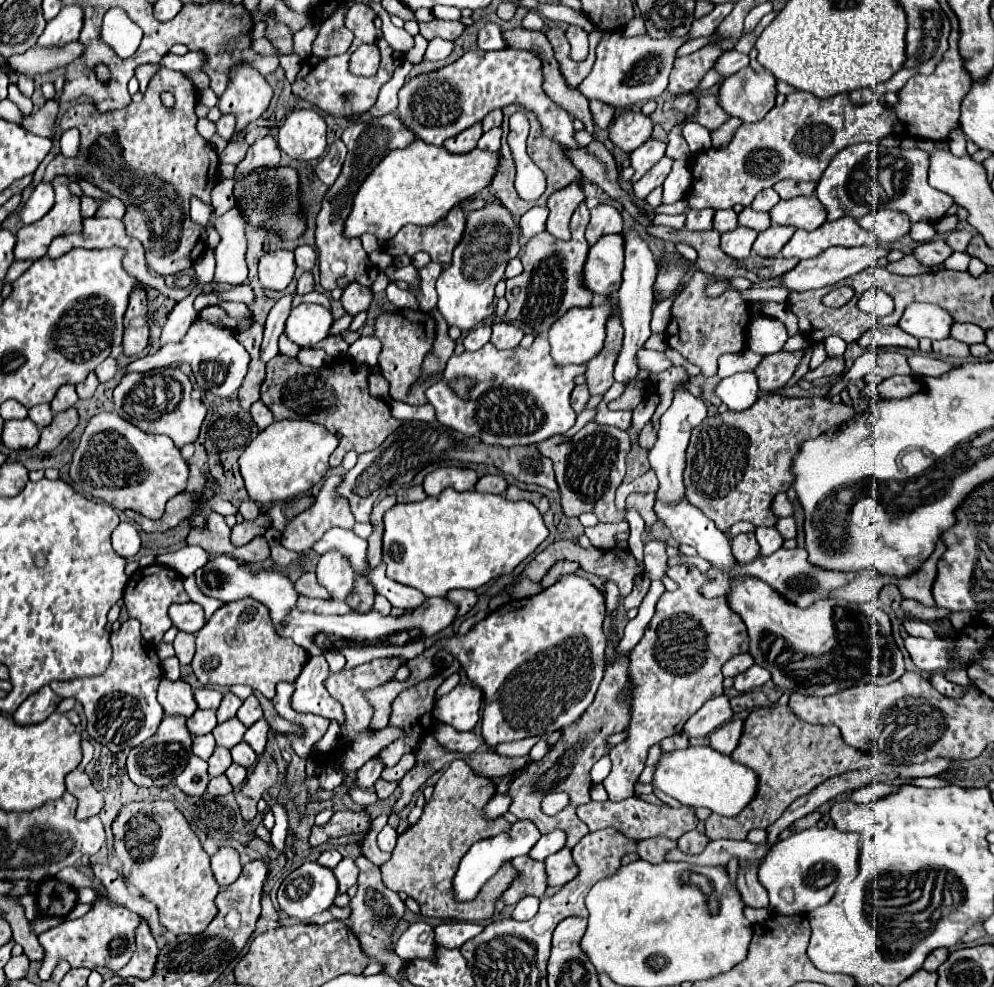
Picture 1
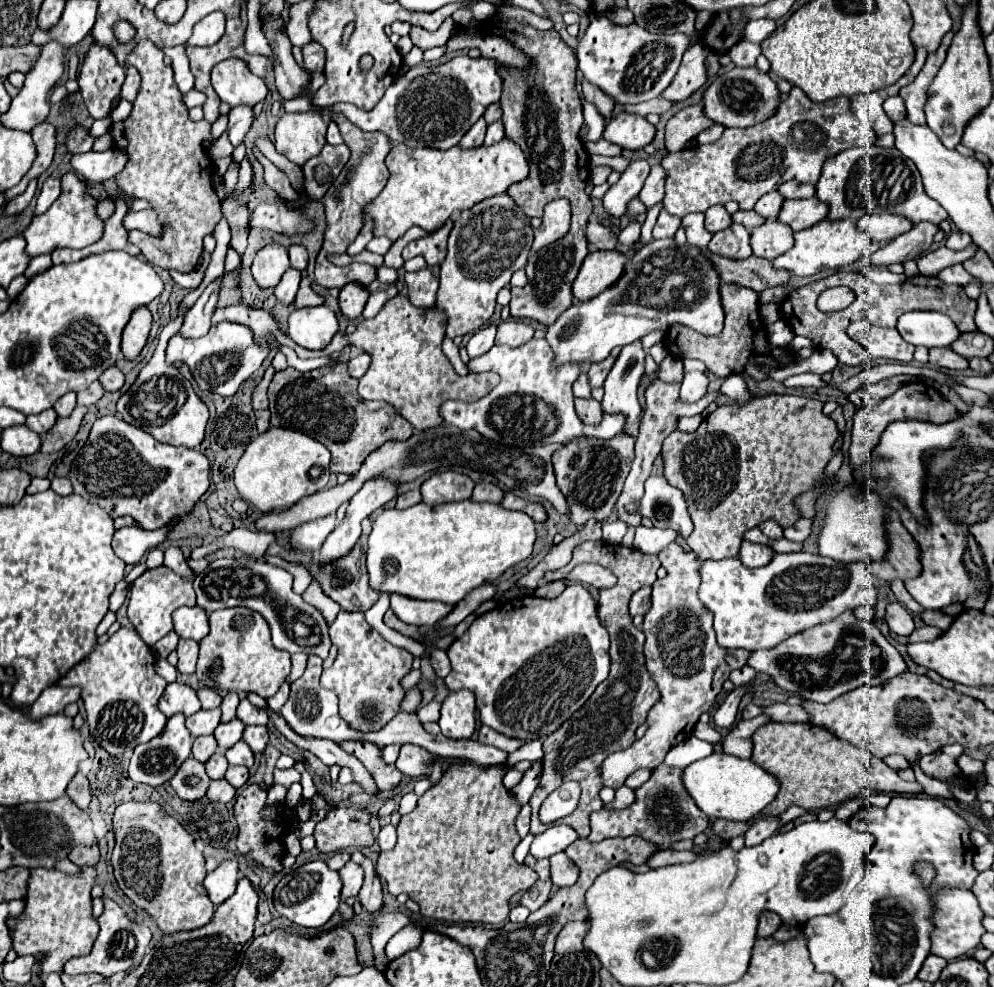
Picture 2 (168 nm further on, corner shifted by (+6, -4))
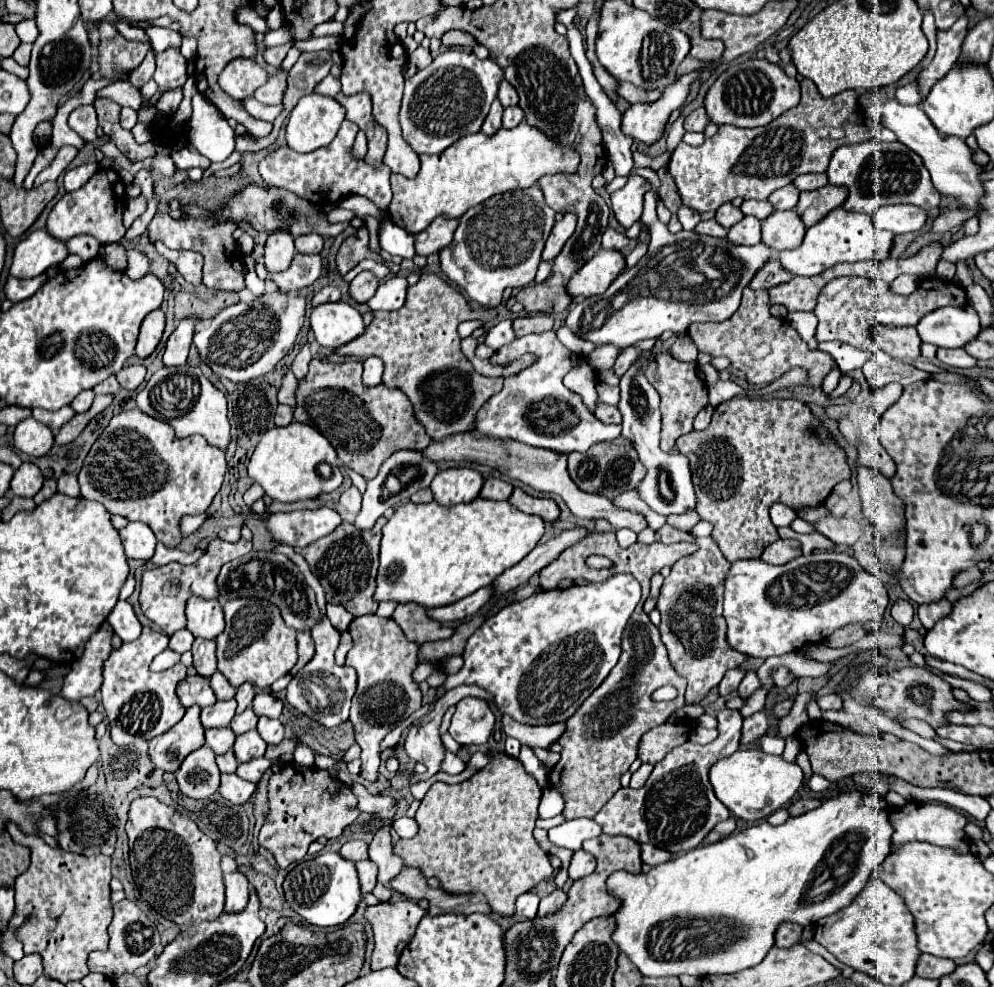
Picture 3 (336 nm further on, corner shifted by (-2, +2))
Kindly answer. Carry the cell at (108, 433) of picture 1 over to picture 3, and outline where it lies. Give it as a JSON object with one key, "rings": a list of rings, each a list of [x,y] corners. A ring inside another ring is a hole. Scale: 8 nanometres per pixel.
{"rings":[[[135,408],[123,410],[109,420],[107,428],[91,446],[77,478],[83,498],[101,502],[111,514],[121,514],[129,520],[145,522],[161,544],[165,544],[167,548],[175,548],[181,542],[179,518],[183,514],[203,514],[209,508],[213,496],[219,492],[225,472],[227,460],[221,448],[207,444],[201,436],[189,436],[185,440],[179,440],[171,426]]]}

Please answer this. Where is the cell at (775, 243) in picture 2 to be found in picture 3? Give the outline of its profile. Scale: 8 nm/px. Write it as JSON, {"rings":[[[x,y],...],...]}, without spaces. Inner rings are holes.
{"rings":[[[795,210],[773,212],[761,222],[763,244],[773,250],[797,248],[805,236],[805,224],[795,214]]]}

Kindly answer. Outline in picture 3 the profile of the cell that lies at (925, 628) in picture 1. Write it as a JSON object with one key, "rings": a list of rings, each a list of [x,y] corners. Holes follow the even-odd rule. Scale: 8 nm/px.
{"rings":[[[897,600],[897,602],[893,604],[893,608],[891,608],[893,620],[899,622],[899,624],[903,624],[903,626],[909,626],[909,624],[911,624],[913,614],[915,614],[915,610],[913,610],[911,602],[907,602],[907,600]]]}

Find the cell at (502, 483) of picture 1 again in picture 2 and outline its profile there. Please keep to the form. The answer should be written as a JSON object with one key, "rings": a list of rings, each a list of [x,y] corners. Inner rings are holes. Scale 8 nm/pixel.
{"rings":[[[479,482],[471,496],[473,502],[493,502],[499,504],[503,500],[503,490],[491,482]]]}

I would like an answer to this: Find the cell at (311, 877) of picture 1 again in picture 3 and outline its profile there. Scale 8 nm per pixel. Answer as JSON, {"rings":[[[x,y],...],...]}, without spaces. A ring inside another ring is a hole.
{"rings":[[[327,852],[313,860],[299,862],[287,874],[283,882],[283,890],[285,890],[285,900],[289,902],[289,906],[301,918],[305,918],[309,924],[315,924],[315,926],[343,924],[355,912],[361,900],[355,864],[341,858],[337,852]]]}

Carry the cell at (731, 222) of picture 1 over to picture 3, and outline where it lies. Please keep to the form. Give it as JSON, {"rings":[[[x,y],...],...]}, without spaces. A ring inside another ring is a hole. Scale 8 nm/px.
{"rings":[[[731,202],[729,204],[723,204],[717,212],[715,212],[715,220],[721,224],[721,226],[725,226],[727,230],[733,226],[733,224],[737,224],[737,220],[741,220],[743,218],[743,212],[739,210],[739,208],[735,208]]]}

